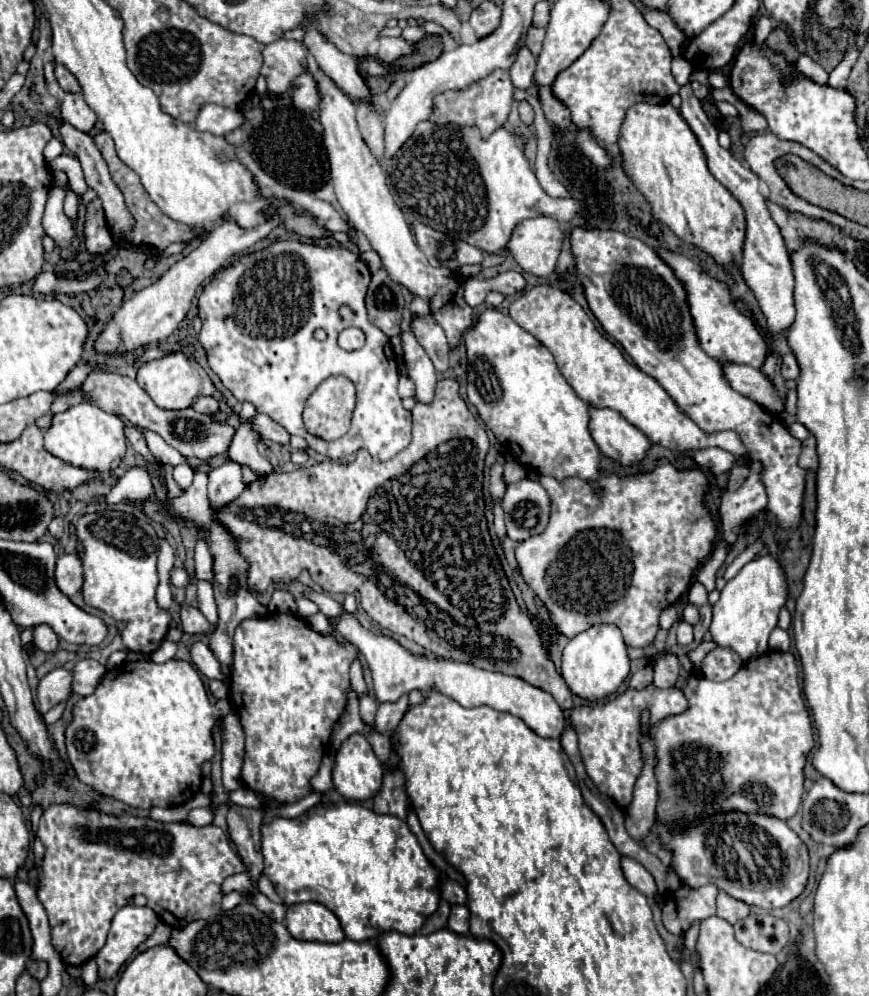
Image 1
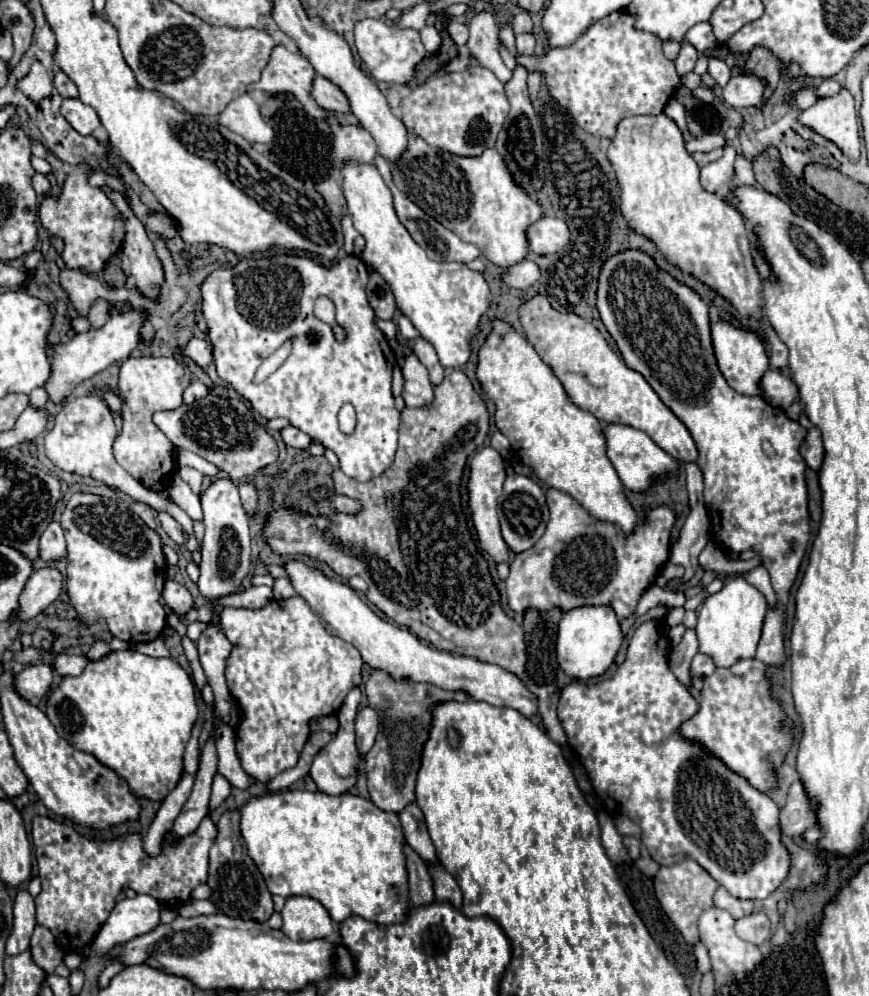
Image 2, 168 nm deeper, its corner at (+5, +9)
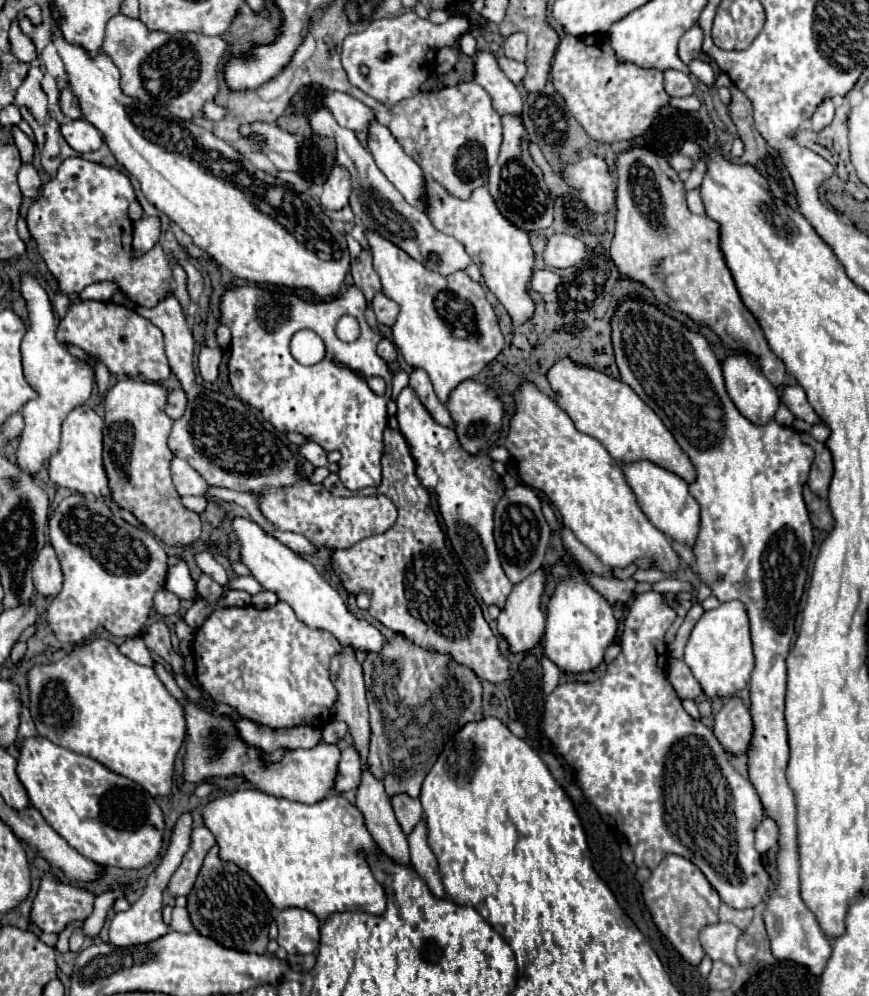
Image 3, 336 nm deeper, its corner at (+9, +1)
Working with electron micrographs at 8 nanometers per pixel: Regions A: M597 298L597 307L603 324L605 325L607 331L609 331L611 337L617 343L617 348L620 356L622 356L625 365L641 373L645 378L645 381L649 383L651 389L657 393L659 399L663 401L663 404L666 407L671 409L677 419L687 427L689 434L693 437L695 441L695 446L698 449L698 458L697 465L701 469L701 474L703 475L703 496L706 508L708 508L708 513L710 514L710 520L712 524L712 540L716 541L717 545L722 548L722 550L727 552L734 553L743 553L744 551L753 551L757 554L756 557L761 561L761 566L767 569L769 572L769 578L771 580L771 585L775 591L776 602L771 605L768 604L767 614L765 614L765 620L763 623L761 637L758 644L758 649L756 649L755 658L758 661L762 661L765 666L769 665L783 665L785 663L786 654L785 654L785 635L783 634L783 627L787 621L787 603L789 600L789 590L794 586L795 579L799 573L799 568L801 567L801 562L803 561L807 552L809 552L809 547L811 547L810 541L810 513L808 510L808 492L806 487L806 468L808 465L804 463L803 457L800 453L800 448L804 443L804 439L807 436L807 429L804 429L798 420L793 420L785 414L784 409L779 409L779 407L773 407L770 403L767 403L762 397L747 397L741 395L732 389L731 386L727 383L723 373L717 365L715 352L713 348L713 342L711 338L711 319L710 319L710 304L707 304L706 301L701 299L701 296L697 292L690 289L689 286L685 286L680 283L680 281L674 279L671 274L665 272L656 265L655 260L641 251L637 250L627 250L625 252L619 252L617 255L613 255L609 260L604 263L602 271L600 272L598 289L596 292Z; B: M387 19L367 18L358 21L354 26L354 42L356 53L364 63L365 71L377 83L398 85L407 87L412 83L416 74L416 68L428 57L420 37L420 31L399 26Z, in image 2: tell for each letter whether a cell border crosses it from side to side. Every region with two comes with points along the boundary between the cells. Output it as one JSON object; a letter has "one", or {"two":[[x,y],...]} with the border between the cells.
{"A":"one","B":"one"}

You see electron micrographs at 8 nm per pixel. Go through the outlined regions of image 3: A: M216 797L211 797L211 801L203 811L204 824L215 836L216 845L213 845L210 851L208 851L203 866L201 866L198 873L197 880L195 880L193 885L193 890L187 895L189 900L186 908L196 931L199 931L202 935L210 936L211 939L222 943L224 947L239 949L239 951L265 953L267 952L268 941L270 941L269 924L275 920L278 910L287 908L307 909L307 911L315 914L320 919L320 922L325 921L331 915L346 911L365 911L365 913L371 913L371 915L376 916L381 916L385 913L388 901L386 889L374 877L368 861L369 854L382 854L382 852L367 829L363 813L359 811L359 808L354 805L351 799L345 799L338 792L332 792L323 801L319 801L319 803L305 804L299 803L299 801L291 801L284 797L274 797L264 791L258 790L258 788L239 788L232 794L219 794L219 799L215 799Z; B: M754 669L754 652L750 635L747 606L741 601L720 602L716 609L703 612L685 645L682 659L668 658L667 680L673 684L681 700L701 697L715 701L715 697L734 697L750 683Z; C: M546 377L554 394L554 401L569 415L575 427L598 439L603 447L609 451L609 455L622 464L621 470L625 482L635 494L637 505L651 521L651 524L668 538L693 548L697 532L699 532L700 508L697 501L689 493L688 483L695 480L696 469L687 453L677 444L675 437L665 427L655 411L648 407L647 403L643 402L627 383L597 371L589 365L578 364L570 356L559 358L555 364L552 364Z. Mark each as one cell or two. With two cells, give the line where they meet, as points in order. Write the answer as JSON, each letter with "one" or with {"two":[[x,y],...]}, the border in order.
{"A":{"two":[[216,843],[219,848],[218,854],[240,866],[258,884],[277,910]]},"B":{"two":[[683,659],[699,683],[703,696]]},"C":{"two":[[621,463],[647,458],[678,474],[687,483]]}}

